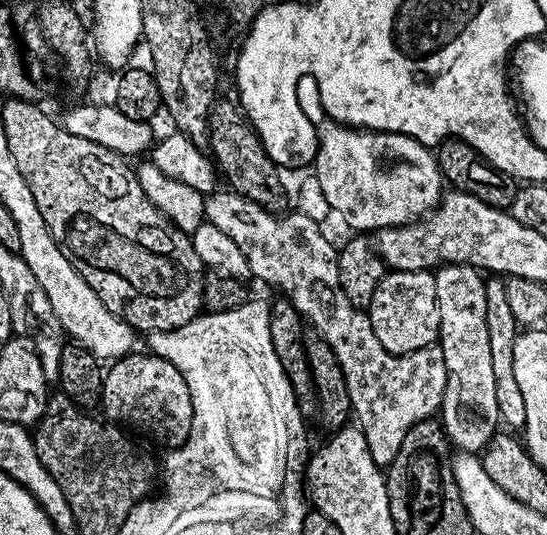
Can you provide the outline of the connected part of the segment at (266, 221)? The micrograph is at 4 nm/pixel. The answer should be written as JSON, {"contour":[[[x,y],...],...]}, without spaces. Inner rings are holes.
{"contour":[[[216,189],[204,198],[203,214],[206,222],[217,225],[221,233],[233,237],[241,253],[245,253],[245,261],[249,261],[252,276],[271,287],[280,287],[283,290],[280,292],[290,299],[300,316],[327,342],[329,349],[333,349],[341,365],[341,373],[345,373],[345,385],[351,394],[351,410],[357,426],[363,431],[365,445],[369,445],[369,457],[373,457],[380,469],[390,467],[401,449],[401,441],[405,441],[405,433],[440,410],[446,387],[445,356],[441,347],[432,345],[411,351],[408,355],[394,355],[381,345],[381,341],[377,341],[377,333],[373,333],[366,310],[353,306],[341,289],[336,244],[331,244],[323,236],[323,227],[318,222],[300,213],[283,215],[269,211],[252,199],[227,189]]]}

